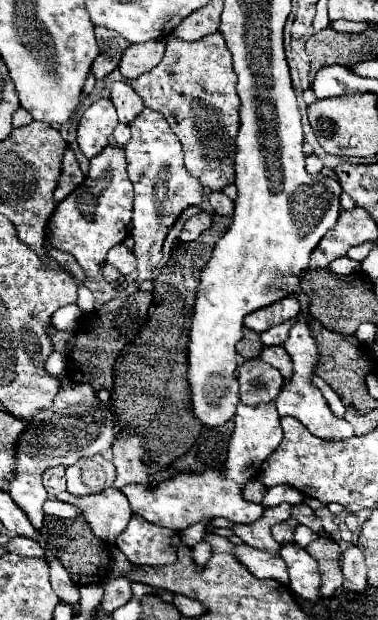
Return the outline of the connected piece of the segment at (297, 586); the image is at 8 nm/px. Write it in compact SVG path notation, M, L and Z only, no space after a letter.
M296 543L282 547L280 557L288 565L289 587L294 593L308 601L319 599L320 575L316 561Z

